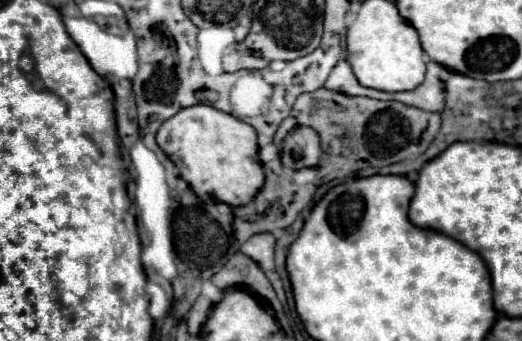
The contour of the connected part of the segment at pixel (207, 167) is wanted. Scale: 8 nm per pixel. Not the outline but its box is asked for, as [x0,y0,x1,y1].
[157,104,265,206]

